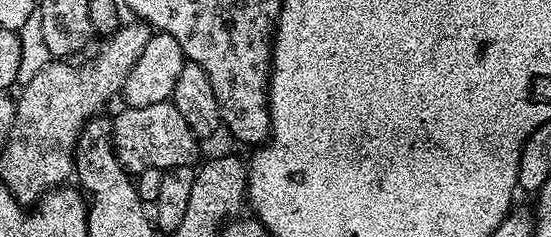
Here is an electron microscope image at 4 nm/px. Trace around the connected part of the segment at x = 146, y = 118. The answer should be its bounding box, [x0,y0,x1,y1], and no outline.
[112,102,192,174]

